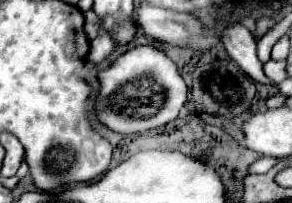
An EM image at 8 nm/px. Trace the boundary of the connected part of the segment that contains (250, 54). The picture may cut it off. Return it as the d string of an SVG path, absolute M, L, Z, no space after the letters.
M233 26L233 28L223 30L221 40L223 40L229 56L241 66L241 70L247 76L251 76L255 82L275 86L275 82L265 76L263 62L257 56L257 42L253 40L251 32L245 26Z

